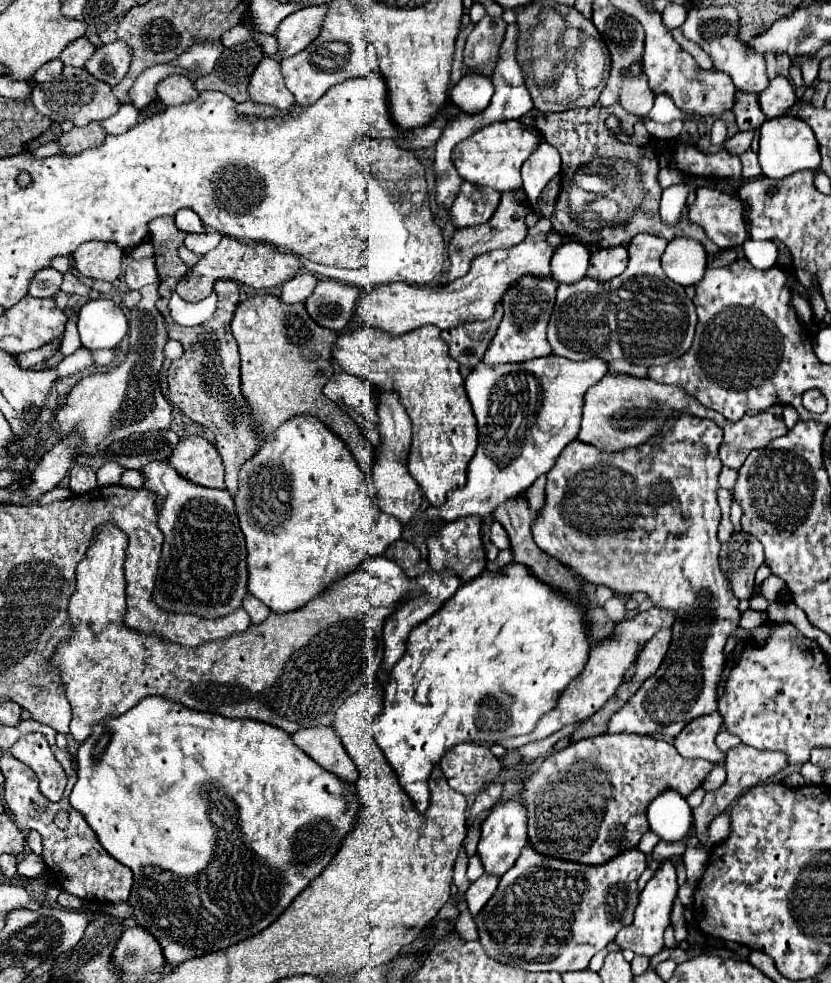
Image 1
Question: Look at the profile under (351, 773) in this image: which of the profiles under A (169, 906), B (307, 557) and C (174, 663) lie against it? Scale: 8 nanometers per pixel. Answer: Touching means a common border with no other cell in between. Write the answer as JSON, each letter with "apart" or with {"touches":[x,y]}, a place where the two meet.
{"A":{"touches":[318,763]},"B":"apart","C":{"touches":[310,727]}}

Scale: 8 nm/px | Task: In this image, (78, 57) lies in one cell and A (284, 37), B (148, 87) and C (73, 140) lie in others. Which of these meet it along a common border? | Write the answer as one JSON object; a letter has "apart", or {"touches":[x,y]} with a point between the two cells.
{"A":"apart","B":"apart","C":"apart"}

